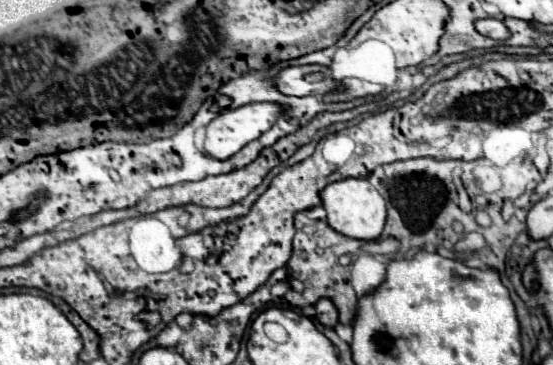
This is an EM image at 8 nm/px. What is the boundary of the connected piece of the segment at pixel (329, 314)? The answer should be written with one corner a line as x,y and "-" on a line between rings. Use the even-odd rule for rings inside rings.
319,299
317,305
315,305
315,311
317,311
317,321
325,327
335,327
339,323
339,311
337,307
329,301
329,299

